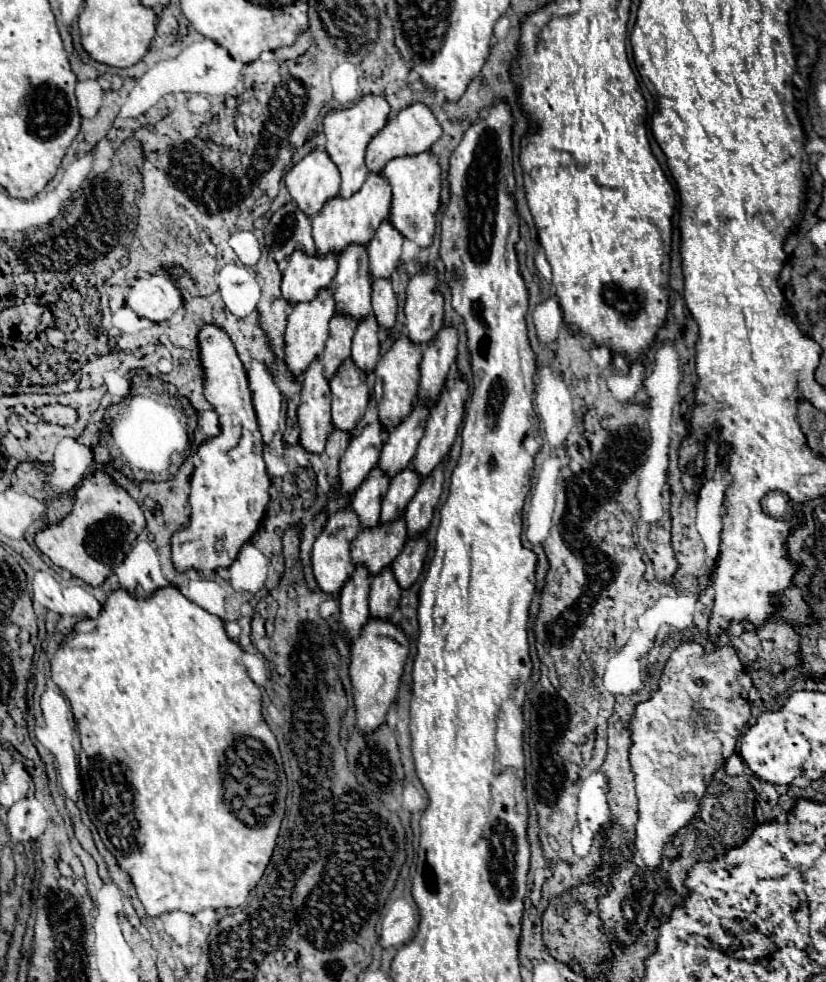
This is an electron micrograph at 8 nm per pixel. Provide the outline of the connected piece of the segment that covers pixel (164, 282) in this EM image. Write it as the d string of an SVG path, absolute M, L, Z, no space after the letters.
M151 275L149 279L139 279L127 297L127 307L131 307L139 317L149 321L171 319L183 301L181 289L177 289L173 277Z

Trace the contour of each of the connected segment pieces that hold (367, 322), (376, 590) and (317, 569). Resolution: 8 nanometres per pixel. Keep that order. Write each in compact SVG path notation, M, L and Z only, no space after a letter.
M367 317L359 323L355 335L353 335L353 349L351 349L351 359L353 363L365 371L371 373L377 365L379 359L379 339L377 339L377 321L375 317Z
M387 567L373 577L369 595L369 617L371 619L381 617L389 621L393 611L399 607L399 597L401 597L401 587L397 585L393 571Z
M347 509L347 511L339 511L339 513L329 515L325 529L321 531L321 535L317 537L317 541L313 545L313 559L311 559L313 575L315 575L315 581L321 591L325 591L329 595L337 595L343 589L345 581L353 575L355 565L351 563L349 547L351 547L353 537L357 537L359 531L361 531L361 525L359 525L359 519L353 511Z

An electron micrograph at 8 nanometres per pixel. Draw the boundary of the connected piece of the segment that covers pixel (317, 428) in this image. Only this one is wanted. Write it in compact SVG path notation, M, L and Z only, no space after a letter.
M313 361L305 371L297 425L299 445L309 453L323 453L331 431L331 389L319 361Z

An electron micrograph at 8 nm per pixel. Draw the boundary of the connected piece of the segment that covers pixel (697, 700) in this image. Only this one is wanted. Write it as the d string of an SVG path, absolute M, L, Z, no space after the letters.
M697 643L679 645L669 657L657 693L635 707L631 729L631 767L635 773L635 787L639 797L639 823L637 823L637 839L635 847L641 857L641 867L633 877L633 893L625 897L621 913L625 919L625 929L635 923L637 903L643 899L641 891L645 889L645 873L661 867L663 849L673 837L683 829L699 811L699 803L707 791L707 783L713 773L733 755L737 739L751 717L751 705L747 701L747 693L753 687L751 677L747 675L743 663L739 661L733 647L717 647L713 651L705 651Z

